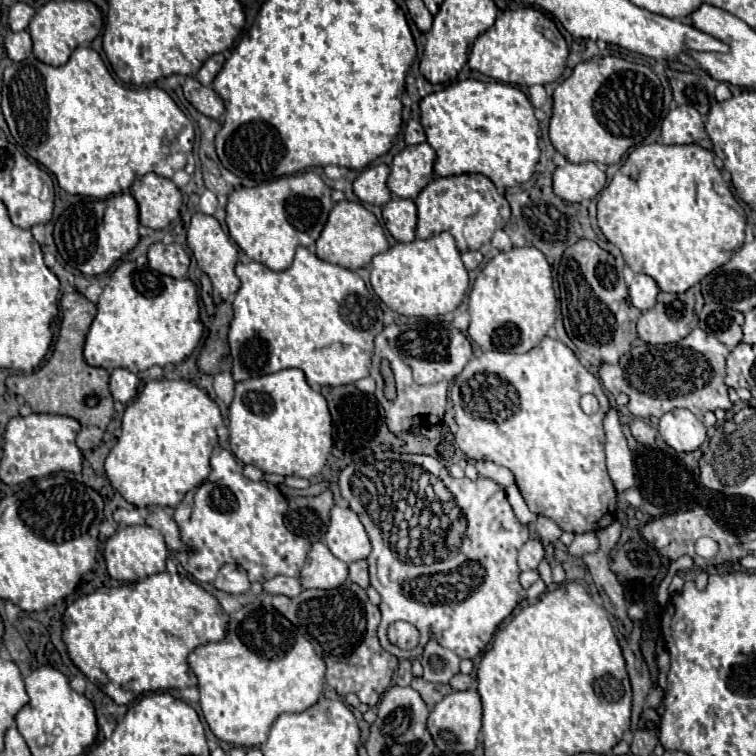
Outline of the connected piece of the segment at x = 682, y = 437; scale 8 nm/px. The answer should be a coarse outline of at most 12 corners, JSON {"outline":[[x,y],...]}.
{"outline":[[690,410],[660,418],[658,432],[676,452],[698,450],[706,426]]}

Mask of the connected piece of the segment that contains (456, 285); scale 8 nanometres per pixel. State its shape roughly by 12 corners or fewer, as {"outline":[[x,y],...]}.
{"outline":[[452,234],[372,260],[376,296],[402,316],[454,312],[468,270]]}

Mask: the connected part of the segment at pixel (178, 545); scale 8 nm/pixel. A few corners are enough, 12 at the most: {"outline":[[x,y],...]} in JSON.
{"outline":[[162,507],[120,508],[114,520],[160,529],[174,552],[194,552]]}

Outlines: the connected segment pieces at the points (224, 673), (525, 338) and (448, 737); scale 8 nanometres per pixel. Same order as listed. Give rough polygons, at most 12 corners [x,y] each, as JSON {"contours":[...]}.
{"contours":[[[252,602],[188,664],[216,738],[262,746],[314,706],[324,662]],[[532,246],[474,280],[468,334],[522,354],[556,322],[552,268]],[[476,688],[434,706],[428,730],[442,752],[478,744],[482,704]]]}

